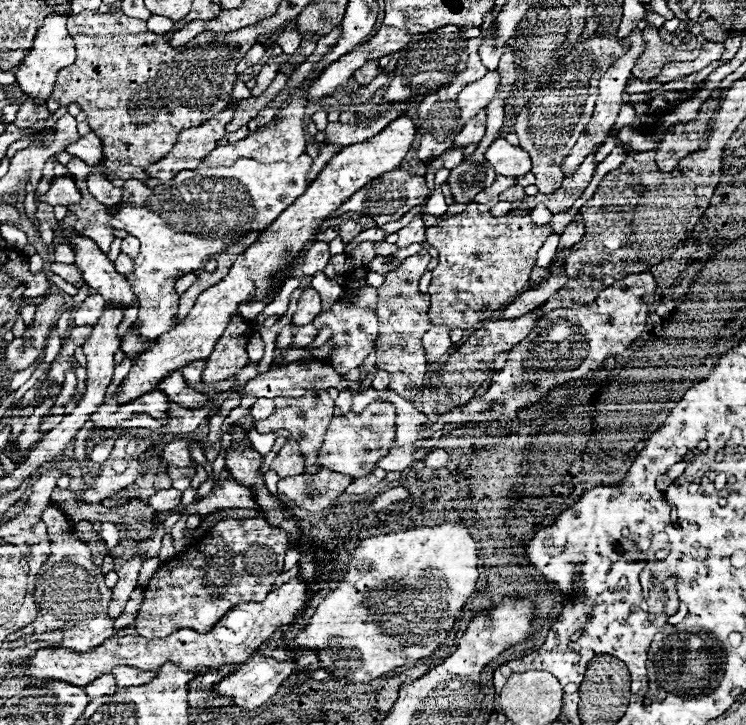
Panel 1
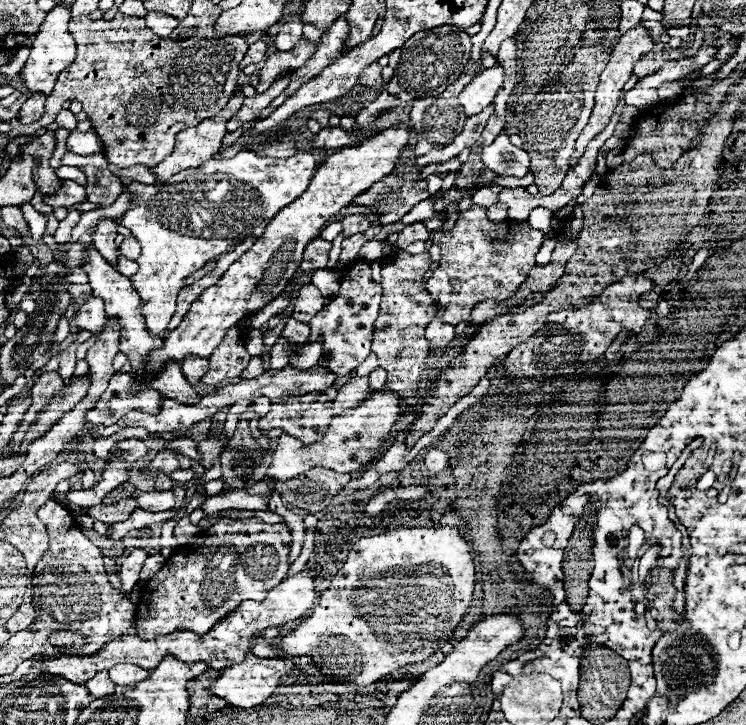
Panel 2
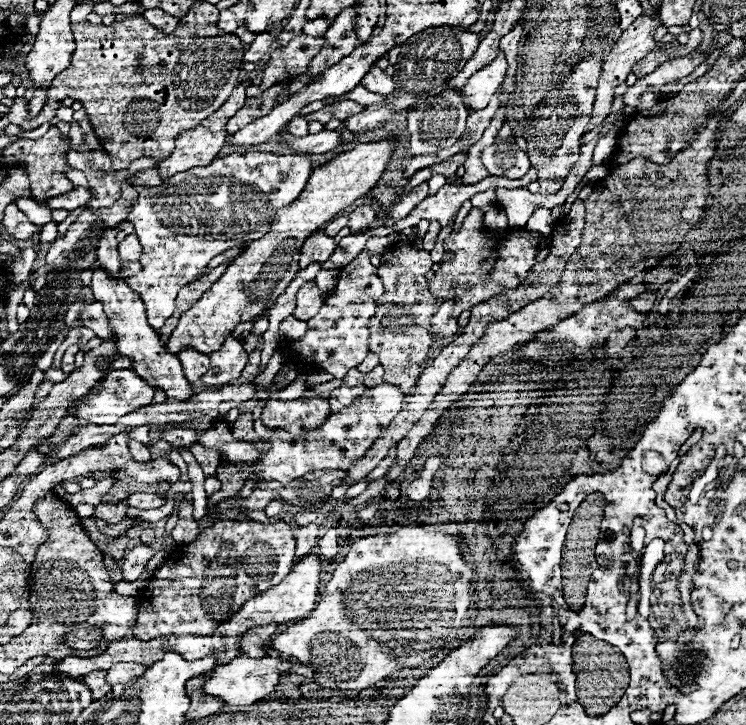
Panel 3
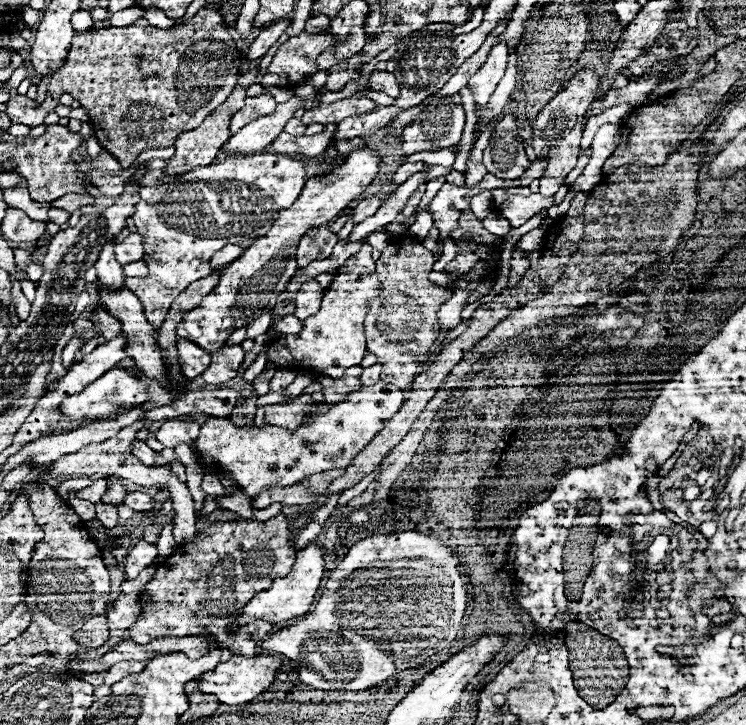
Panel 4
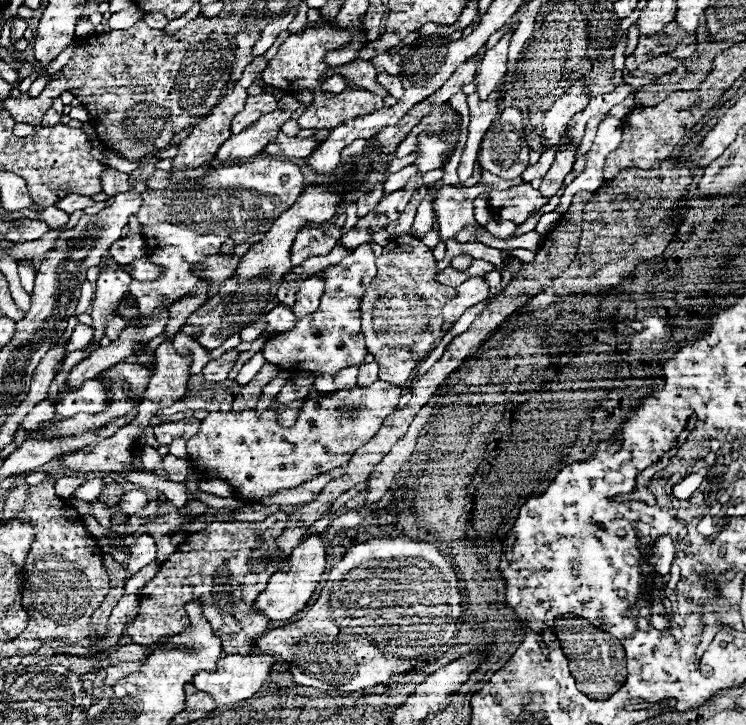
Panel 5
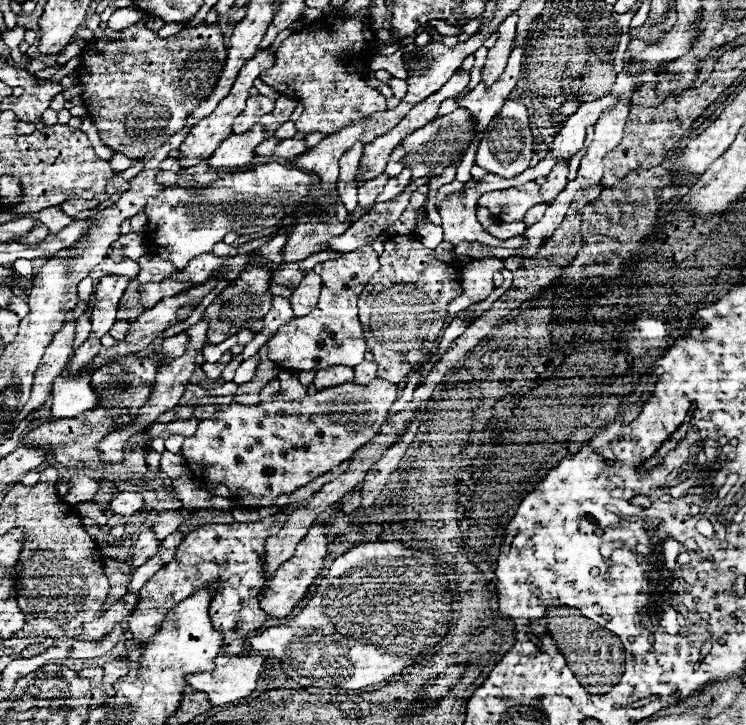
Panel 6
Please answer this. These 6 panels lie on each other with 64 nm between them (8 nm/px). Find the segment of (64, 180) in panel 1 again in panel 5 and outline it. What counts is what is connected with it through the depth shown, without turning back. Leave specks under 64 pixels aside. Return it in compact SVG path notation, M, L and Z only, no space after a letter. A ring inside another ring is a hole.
M68 194L66 198L62 198L62 202L58 202L56 206L68 214L76 212L76 210L84 210L88 206L92 206L94 200L88 198L88 196L78 196L78 194Z

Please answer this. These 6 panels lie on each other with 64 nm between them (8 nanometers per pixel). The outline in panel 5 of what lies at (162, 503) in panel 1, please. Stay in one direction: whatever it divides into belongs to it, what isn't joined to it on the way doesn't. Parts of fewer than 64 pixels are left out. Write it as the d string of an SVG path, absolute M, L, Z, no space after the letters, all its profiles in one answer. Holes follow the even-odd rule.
M132 490L132 492L126 492L120 500L120 510L122 512L128 512L128 514L134 514L136 510L148 506L148 496L142 492L142 490Z

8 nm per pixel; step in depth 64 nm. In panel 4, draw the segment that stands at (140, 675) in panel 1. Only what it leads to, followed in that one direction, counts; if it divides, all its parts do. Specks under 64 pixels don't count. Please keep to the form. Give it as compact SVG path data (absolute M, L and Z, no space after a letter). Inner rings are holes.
M118 662L112 668L108 668L108 676L104 678L106 686L112 686L116 682L120 682L122 678L130 676L130 674L138 674L142 672L146 666L146 662Z

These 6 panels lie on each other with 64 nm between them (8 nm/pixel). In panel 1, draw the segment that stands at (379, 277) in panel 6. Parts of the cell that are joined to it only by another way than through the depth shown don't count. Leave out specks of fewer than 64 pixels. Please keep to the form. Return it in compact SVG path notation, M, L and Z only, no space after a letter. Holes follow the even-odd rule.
M420 252L414 256L408 256L398 270L390 272L384 280L384 284L378 288L378 302L376 302L376 316L380 322L380 334L376 340L376 366L380 370L390 372L390 390L400 394L406 400L412 400L418 396L418 392L424 386L426 378L426 360L422 350L422 334L430 330L428 320L428 308L430 308L430 296L422 294L418 290L418 280L426 272L426 264L430 262L428 252Z

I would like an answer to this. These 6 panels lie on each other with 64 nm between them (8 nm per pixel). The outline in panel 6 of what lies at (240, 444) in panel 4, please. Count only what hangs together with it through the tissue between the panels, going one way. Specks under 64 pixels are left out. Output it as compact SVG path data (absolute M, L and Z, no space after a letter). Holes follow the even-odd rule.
M376 378L374 382L370 382L370 384L366 384L366 386L360 386L360 384L342 384L342 386L334 386L334 388L324 388L324 390L318 390L314 396L304 396L304 398L298 400L298 402L280 402L278 398L280 398L280 396L274 394L274 396L272 396L272 402L268 402L268 404L256 404L256 406L238 406L238 404L230 404L226 410L214 412L212 418L200 420L196 434L190 436L190 438L186 438L186 442L184 442L184 446L182 446L182 454L184 454L184 458L188 460L188 466L190 466L190 470L194 472L194 476L196 476L198 480L202 480L202 482L222 482L222 484L226 484L226 486L230 488L230 492L232 492L230 498L232 498L236 504L240 504L240 506L272 506L272 500L278 498L280 494L290 494L290 492L294 492L296 488L306 486L306 482L314 480L316 476L326 474L326 472L330 472L334 466L338 466L338 464L350 460L352 454L354 454L360 446L364 446L366 442L370 442L370 438L374 438L374 434L378 434L378 430L380 430L384 418L388 416L392 404L394 404L396 398L398 398L398 386L392 384L392 382L386 382L386 380Z

